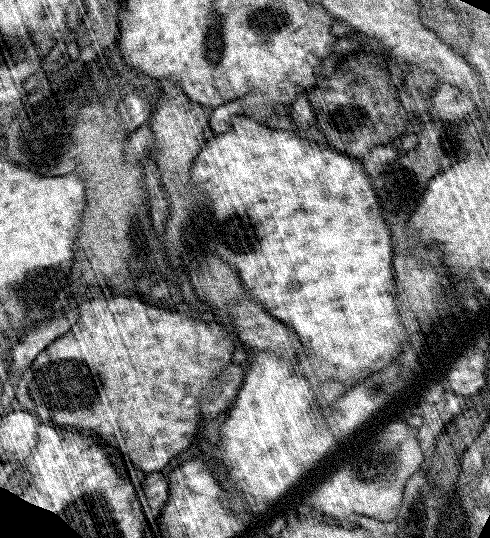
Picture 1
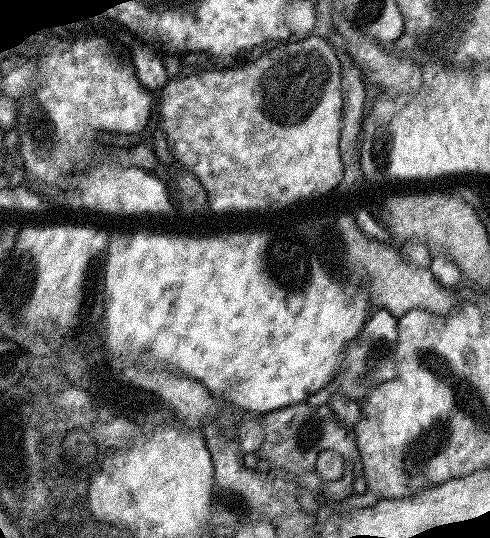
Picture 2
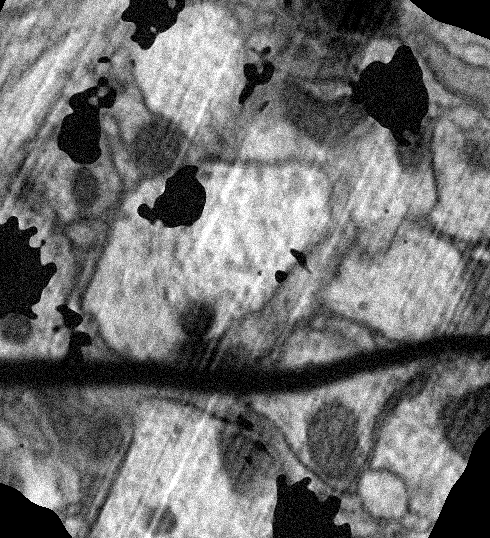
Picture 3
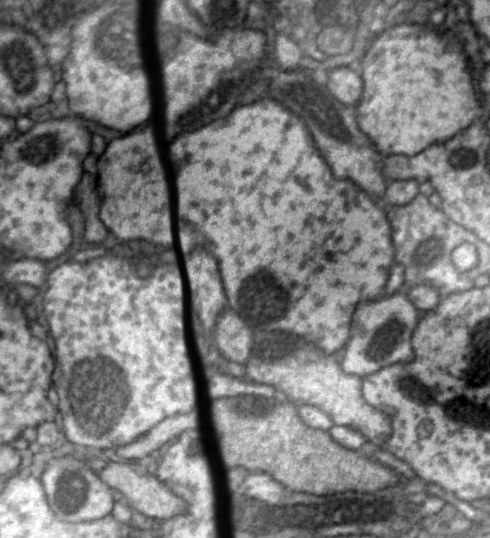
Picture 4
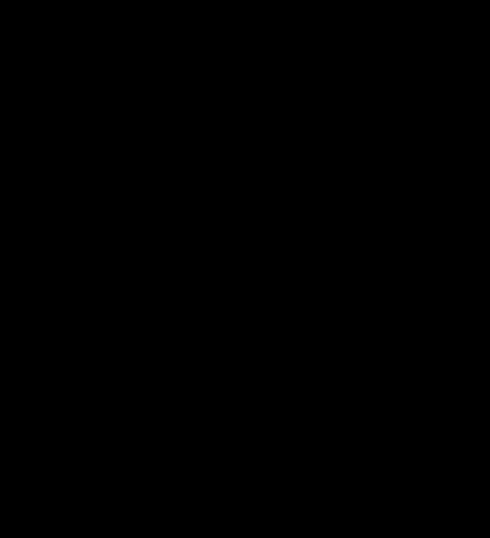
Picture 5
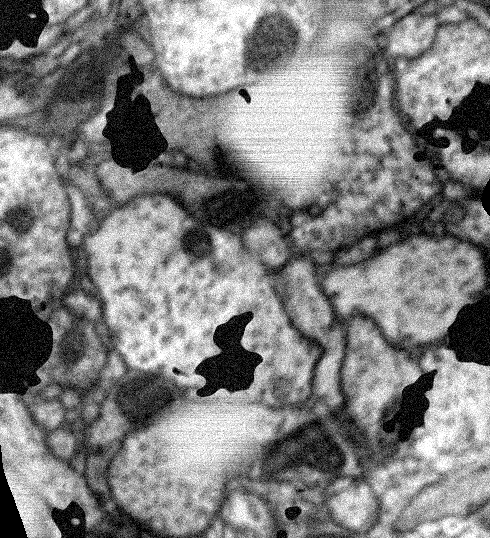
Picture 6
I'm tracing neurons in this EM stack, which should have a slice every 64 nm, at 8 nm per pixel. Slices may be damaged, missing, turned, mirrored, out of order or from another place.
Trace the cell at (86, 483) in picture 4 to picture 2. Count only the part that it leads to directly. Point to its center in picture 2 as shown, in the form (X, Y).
(371, 8)

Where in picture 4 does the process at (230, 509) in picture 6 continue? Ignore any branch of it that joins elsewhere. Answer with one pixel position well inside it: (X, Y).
(344, 84)

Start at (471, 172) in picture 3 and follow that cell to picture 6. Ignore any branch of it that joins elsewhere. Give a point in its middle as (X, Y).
(461, 419)

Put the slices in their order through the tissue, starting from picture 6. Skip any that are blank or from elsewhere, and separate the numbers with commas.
6, 3, 1, 2, 4

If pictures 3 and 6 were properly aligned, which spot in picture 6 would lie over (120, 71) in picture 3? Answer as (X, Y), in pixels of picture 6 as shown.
(95, 465)

